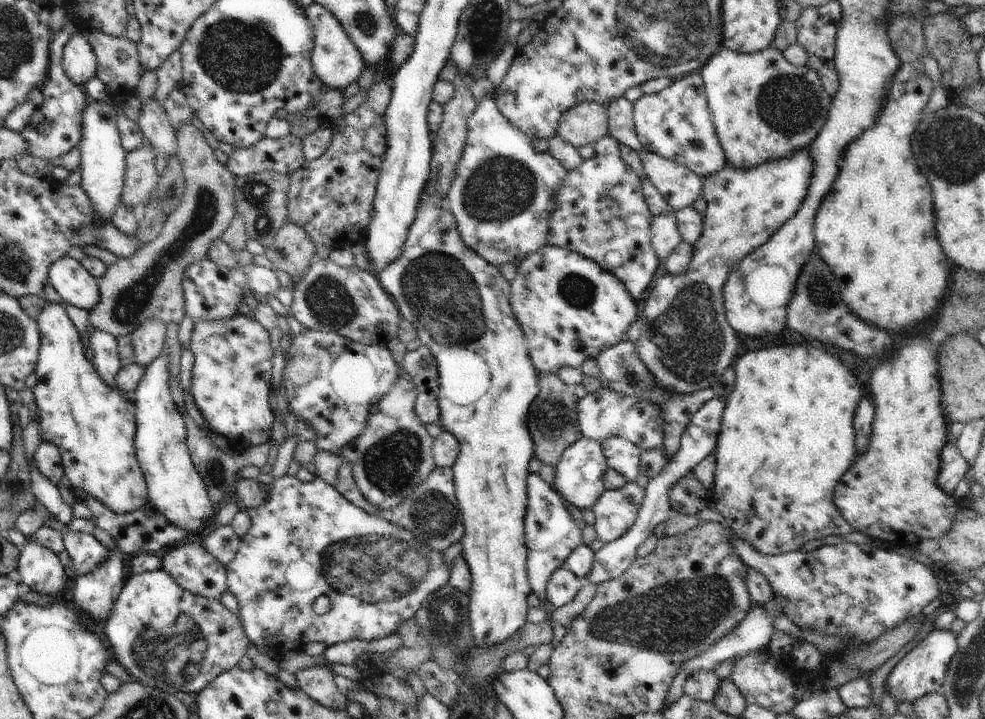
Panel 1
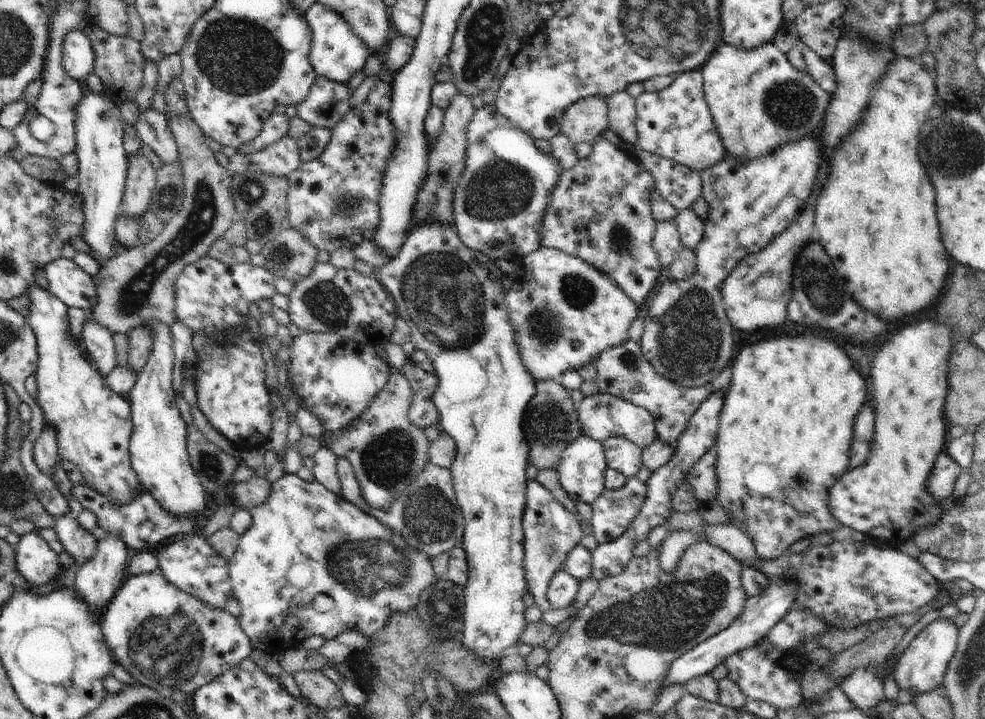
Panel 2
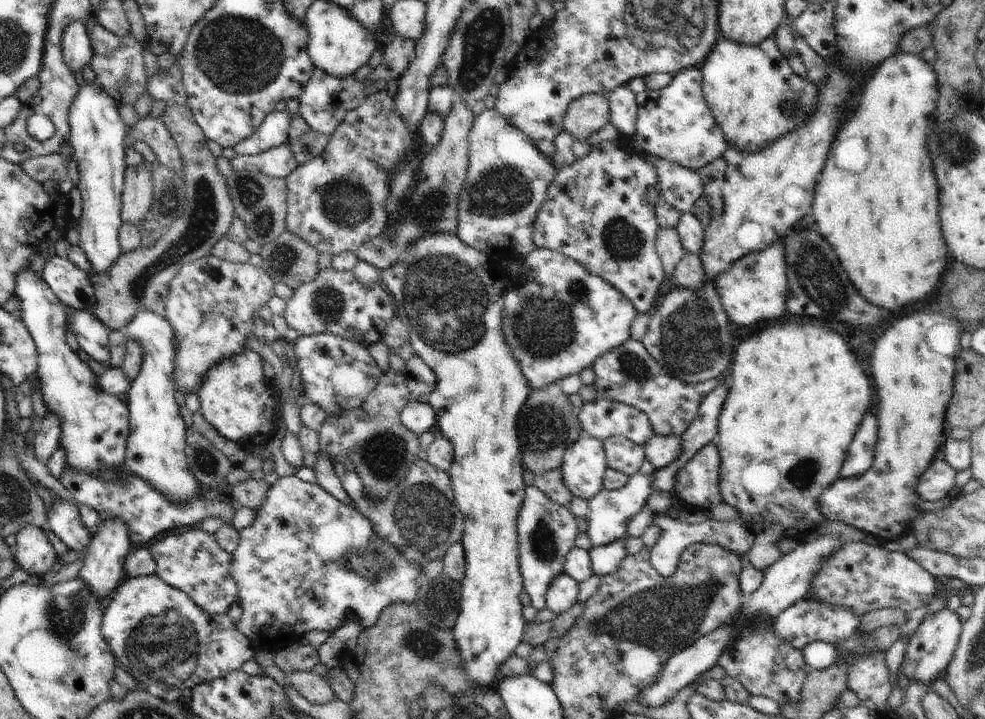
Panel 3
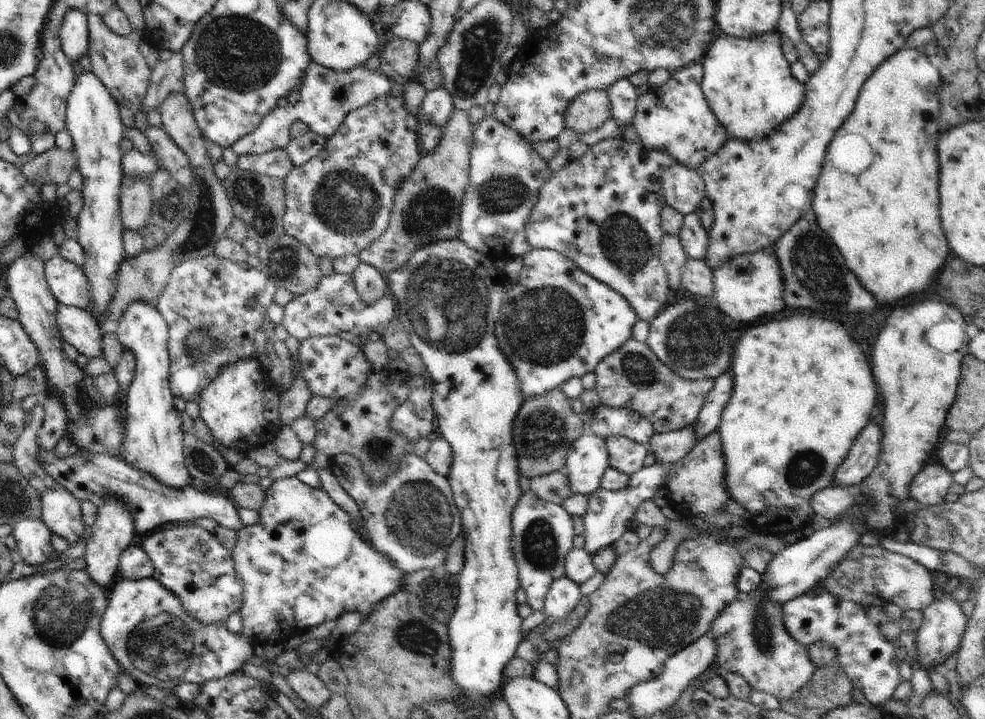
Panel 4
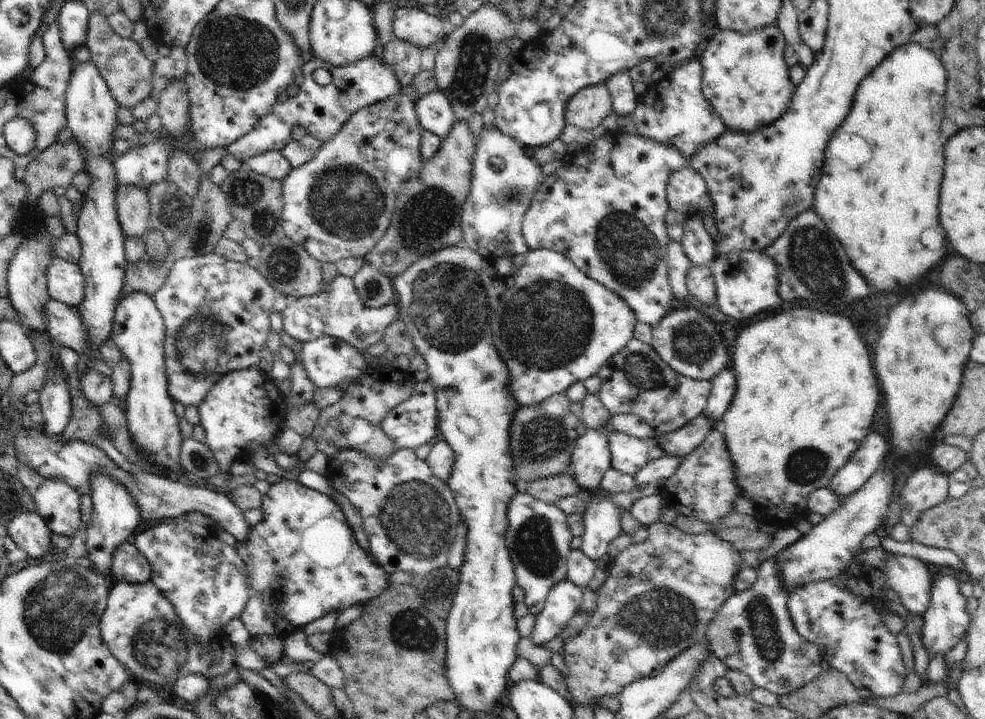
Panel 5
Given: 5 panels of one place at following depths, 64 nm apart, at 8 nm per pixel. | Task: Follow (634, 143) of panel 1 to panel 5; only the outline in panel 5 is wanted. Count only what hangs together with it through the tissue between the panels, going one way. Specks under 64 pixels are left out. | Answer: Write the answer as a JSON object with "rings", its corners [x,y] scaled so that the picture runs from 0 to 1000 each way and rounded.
{"rings":[[[627,100],[617,114],[615,122],[621,135],[620,153],[626,161],[644,159],[648,132],[644,128],[639,100]]]}

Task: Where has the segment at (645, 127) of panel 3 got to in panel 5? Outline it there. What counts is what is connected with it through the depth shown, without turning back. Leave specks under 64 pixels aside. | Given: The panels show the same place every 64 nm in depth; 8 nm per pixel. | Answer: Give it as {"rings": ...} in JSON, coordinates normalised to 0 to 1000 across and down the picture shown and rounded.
{"rings":[[[707,81],[685,93],[672,113],[659,115],[656,128],[648,132],[643,159],[647,186],[666,195],[672,203],[688,206],[698,225],[696,232],[701,232],[701,220],[707,209],[729,195],[738,179],[712,127],[714,97],[713,88]]]}

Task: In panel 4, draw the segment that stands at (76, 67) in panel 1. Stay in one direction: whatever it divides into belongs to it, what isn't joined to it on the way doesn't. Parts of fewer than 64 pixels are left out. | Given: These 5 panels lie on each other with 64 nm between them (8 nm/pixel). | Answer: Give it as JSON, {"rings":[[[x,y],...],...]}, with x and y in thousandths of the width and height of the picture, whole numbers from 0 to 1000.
{"rings":[[[77,11],[71,14],[65,22],[61,53],[63,72],[71,86],[80,86],[84,79],[89,78],[91,58],[87,17]]]}

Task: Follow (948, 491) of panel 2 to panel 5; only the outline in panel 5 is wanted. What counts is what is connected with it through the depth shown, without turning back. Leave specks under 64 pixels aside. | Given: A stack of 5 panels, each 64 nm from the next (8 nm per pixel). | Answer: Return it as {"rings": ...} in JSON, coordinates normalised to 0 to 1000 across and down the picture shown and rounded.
{"rings":[[[932,651],[920,668],[918,679],[910,697],[916,704],[915,726],[926,734],[932,726],[932,718],[948,707],[962,691],[965,666],[954,651]]]}

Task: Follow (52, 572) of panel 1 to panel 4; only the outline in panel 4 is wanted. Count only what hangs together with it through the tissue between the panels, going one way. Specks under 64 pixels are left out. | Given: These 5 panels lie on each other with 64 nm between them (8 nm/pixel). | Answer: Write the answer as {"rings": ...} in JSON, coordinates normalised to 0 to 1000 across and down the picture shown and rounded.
{"rings":[[[30,720],[16,726],[12,744],[23,782],[37,789],[52,779],[54,771],[57,771],[51,748],[53,741],[44,723]]]}

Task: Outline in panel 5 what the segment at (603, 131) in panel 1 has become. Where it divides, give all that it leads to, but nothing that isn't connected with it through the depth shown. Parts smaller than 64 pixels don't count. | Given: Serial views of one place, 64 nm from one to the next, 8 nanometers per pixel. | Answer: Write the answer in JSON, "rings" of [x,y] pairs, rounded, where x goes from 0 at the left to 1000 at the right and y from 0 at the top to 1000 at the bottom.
{"rings":[[[614,117],[591,122],[575,146],[574,172],[589,181],[601,181],[613,170],[620,145],[621,135]]]}

